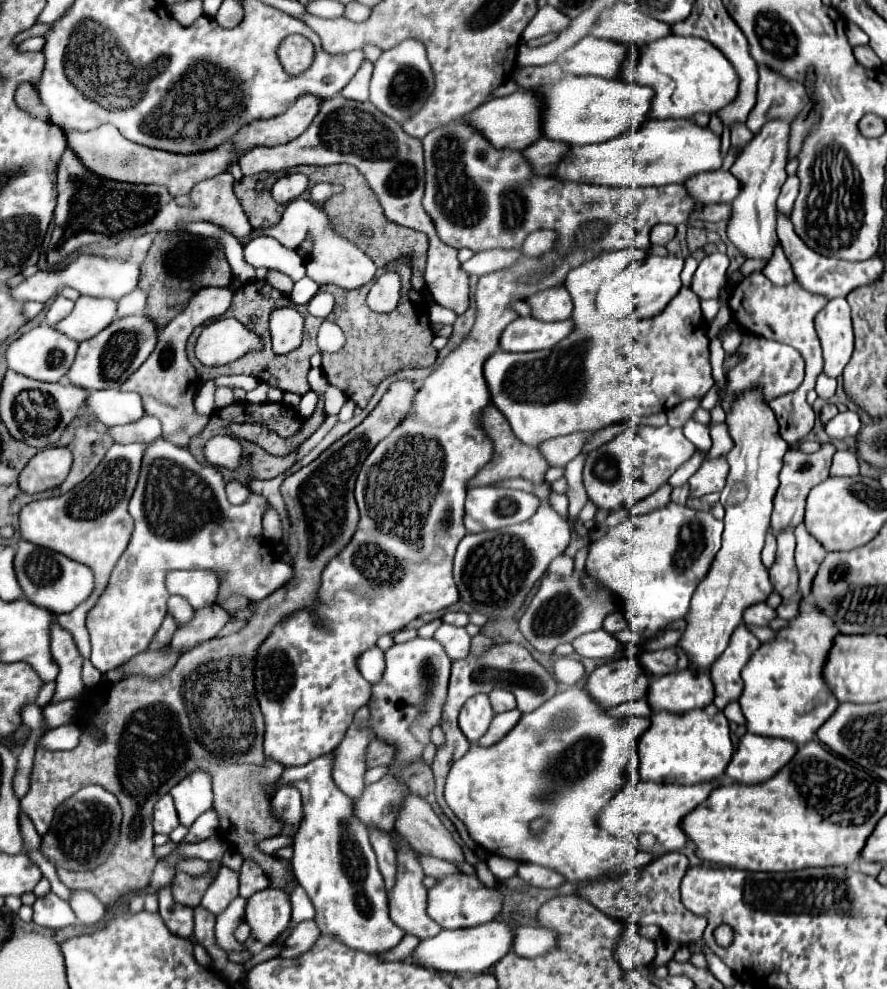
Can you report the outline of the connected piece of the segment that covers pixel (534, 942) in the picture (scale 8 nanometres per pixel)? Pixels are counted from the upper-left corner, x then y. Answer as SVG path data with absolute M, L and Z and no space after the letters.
M520 926L514 928L514 946L512 950L519 956L542 956L548 954L558 944L558 934L546 928Z

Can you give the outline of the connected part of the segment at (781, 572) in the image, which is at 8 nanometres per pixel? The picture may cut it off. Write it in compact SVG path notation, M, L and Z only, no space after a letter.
M792 528L778 534L778 552L776 552L776 562L770 570L770 582L784 600L790 600L798 594L798 570L794 566Z

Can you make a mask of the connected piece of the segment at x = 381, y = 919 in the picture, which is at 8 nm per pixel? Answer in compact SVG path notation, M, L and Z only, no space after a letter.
M332 754L320 756L312 762L308 762L306 766L284 768L280 782L276 782L272 786L268 796L272 796L282 784L292 784L302 792L304 820L302 820L302 826L298 830L298 838L296 838L296 846L294 846L294 858L290 860L290 864L292 864L292 870L298 878L300 886L306 890L306 894L310 896L310 900L316 908L316 924L318 924L320 932L336 936L338 940L342 940L346 946L350 946L354 950L362 950L362 952L370 952L370 954L372 952L374 954L388 952L402 940L405 933L398 926L394 926L394 922L388 916L388 900L386 900L384 880L382 880L382 874L378 870L376 854L370 846L368 832L354 818L352 800L334 786L330 772L332 772Z

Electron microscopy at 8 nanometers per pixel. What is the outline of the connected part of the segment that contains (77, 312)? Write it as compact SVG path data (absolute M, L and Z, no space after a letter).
M80 296L68 318L56 324L56 330L64 332L68 338L82 342L104 330L116 318L116 300Z

